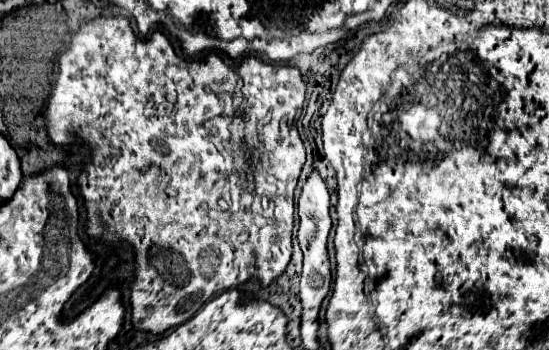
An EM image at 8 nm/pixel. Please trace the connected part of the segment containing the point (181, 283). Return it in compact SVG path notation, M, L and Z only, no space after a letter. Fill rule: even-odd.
M102 17L90 21L88 25L80 27L80 33L72 37L72 45L64 57L60 57L60 77L56 81L56 89L48 101L48 133L56 145L70 145L74 135L92 147L92 163L84 169L78 177L80 193L86 199L88 207L88 235L96 239L104 239L108 245L114 243L130 243L134 245L136 253L136 279L130 287L130 301L132 301L132 323L136 329L144 329L150 333L164 333L170 327L182 325L188 321L198 309L202 309L216 293L224 293L248 281L250 277L258 277L262 287L268 287L278 275L284 273L290 255L292 255L292 232L295 225L294 192L298 185L298 177L302 165L306 161L306 149L296 129L296 119L302 115L302 103L306 95L306 85L302 75L296 67L288 65L264 65L260 67L260 77L248 79L248 91L240 89L238 83L232 83L228 75L228 65L218 55L206 55L204 59L188 59L178 57L168 37L160 31L152 33L148 39L138 39L126 17ZM238 95L244 97L244 105L238 103ZM168 189L174 189L176 195L168 195Z

